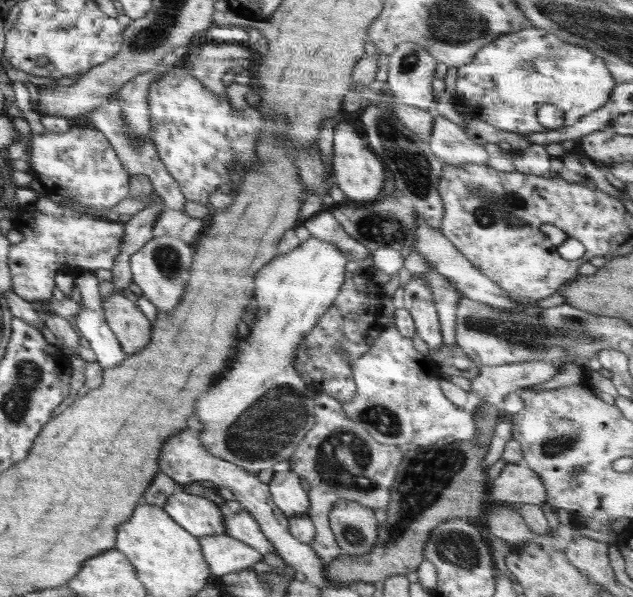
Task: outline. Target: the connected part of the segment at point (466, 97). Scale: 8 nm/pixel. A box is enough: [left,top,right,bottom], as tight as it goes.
[454,26,616,134]

